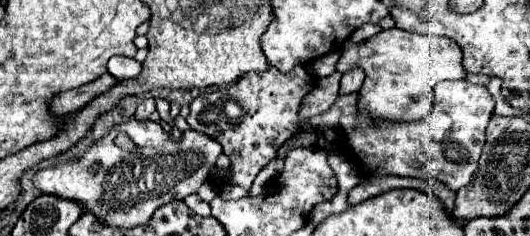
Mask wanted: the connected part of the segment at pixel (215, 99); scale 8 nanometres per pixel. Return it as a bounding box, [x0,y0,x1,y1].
[186,66,314,190]

